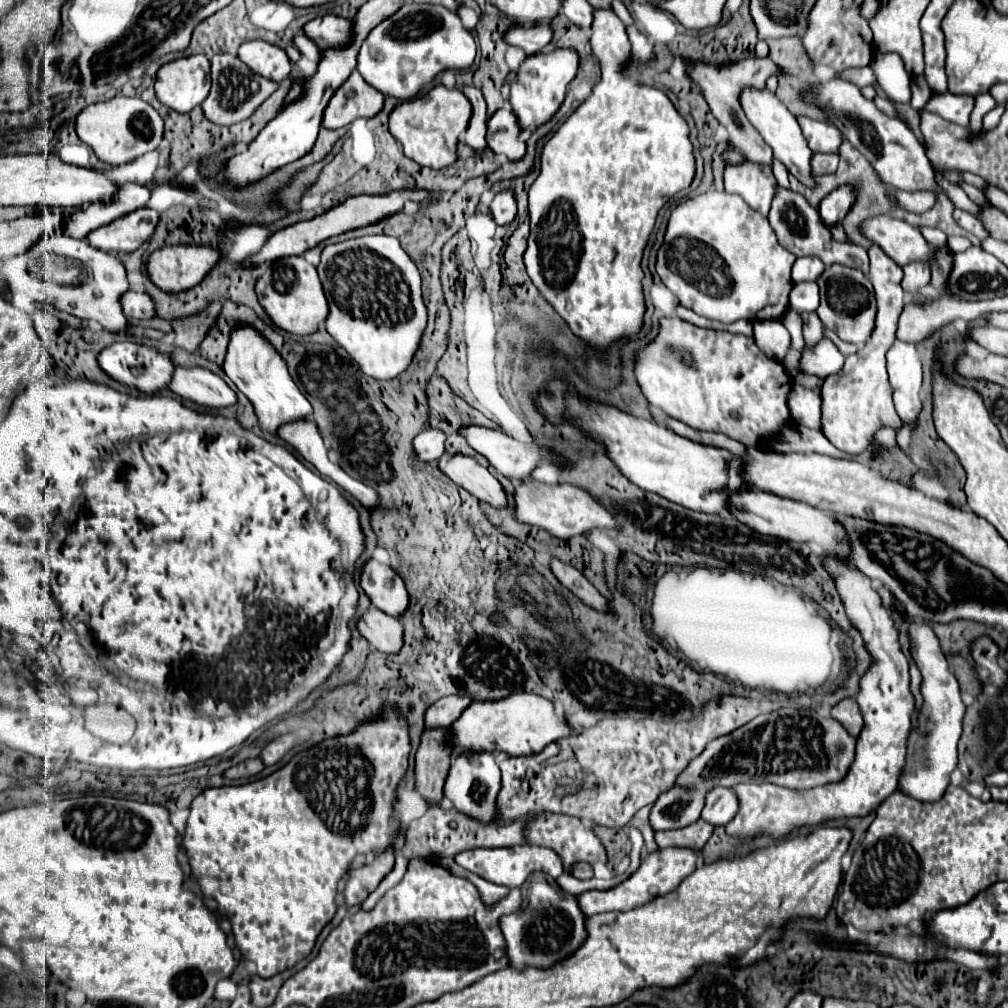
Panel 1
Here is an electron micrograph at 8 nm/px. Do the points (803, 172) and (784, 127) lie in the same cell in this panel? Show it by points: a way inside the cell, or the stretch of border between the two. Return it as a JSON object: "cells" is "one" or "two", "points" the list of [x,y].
{"cells":"one","points":[[803,171]]}

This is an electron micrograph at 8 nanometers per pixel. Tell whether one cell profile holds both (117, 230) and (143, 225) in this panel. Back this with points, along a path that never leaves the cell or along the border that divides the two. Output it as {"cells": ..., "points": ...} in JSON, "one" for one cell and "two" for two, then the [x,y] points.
{"cells":"one","points":[[137,232]]}

